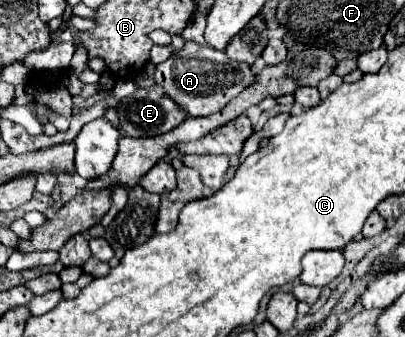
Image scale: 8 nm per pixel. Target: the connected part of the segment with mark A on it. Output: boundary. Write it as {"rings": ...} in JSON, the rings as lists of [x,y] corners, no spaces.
{"rings":[[[189,42],[183,50],[175,52],[169,60],[155,66],[155,82],[161,84],[177,104],[185,106],[189,116],[209,116],[219,112],[229,100],[239,96],[245,88],[255,82],[255,72],[251,66],[231,60],[225,52],[213,50],[211,46],[199,46]]]}

